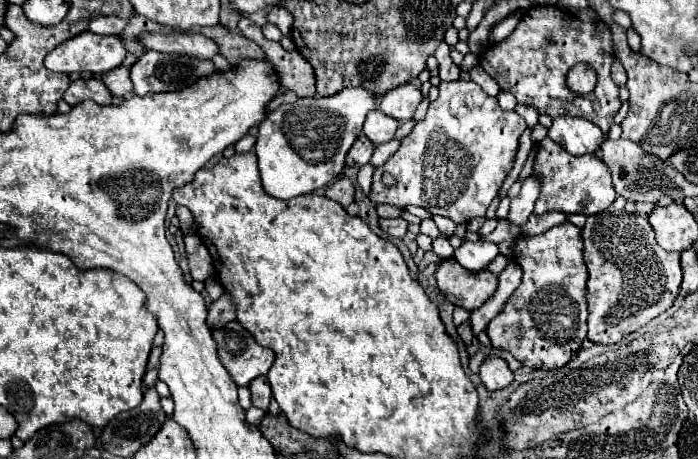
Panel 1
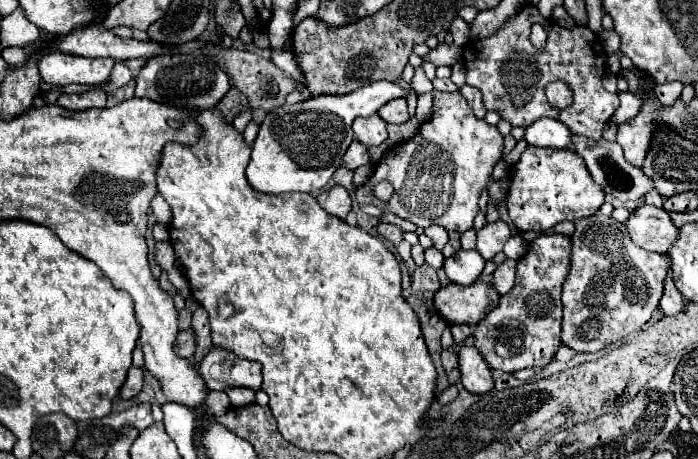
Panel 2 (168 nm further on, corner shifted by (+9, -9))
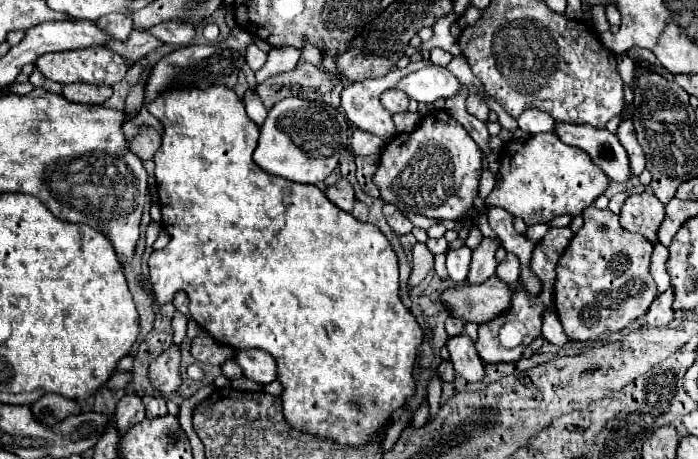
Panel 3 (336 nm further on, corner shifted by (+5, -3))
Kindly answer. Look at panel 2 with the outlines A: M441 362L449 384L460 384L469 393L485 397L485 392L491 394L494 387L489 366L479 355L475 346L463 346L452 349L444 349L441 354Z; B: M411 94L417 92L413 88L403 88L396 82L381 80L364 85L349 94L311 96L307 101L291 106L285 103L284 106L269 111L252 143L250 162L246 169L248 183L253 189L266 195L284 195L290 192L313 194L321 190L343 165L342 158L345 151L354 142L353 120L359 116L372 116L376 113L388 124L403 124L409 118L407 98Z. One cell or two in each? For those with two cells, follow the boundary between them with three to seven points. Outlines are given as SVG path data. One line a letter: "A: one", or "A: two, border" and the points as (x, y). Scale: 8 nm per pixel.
A: two, border (455, 348), (458, 366), (460, 383)
B: two, border (406, 99), (404, 97), (394, 97), (385, 102), (375, 112)

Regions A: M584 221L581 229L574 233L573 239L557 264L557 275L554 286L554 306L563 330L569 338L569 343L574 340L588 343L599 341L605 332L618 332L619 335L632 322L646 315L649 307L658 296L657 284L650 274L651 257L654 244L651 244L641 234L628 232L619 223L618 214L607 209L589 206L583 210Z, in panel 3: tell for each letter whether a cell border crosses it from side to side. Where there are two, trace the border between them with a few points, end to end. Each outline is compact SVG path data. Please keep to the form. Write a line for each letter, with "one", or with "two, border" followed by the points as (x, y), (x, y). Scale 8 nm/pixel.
A: one

